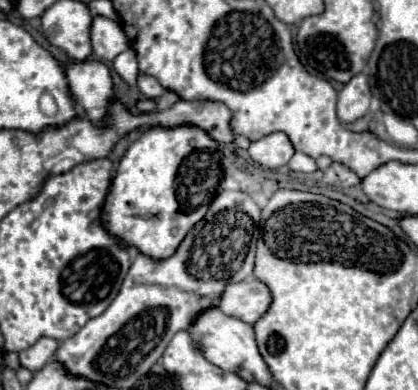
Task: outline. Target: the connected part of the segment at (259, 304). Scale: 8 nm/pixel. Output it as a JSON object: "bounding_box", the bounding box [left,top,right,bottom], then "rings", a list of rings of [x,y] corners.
{"bounding_box":[219,278,271,324],"rings":[[[249,278],[249,282],[233,282],[225,288],[219,310],[247,324],[255,324],[265,314],[265,310],[269,310],[271,300],[271,292],[261,280]]]}

